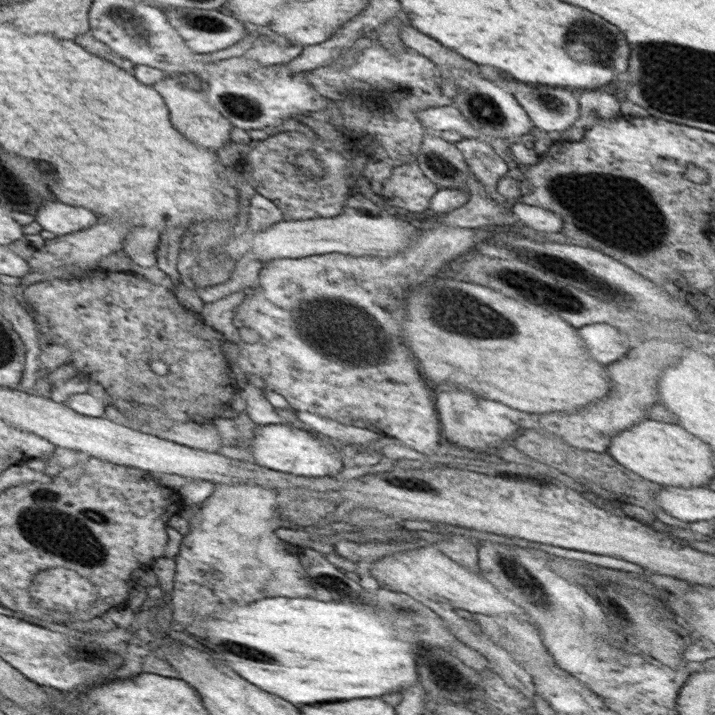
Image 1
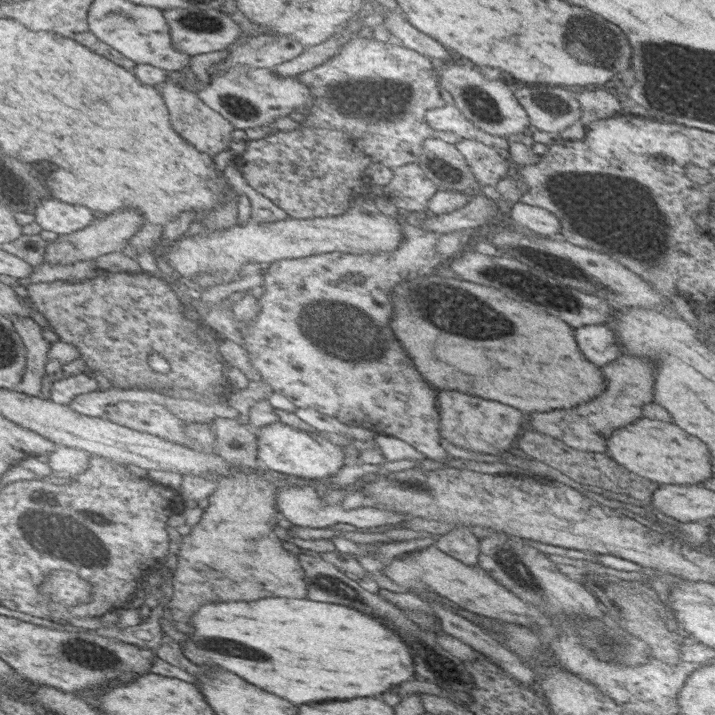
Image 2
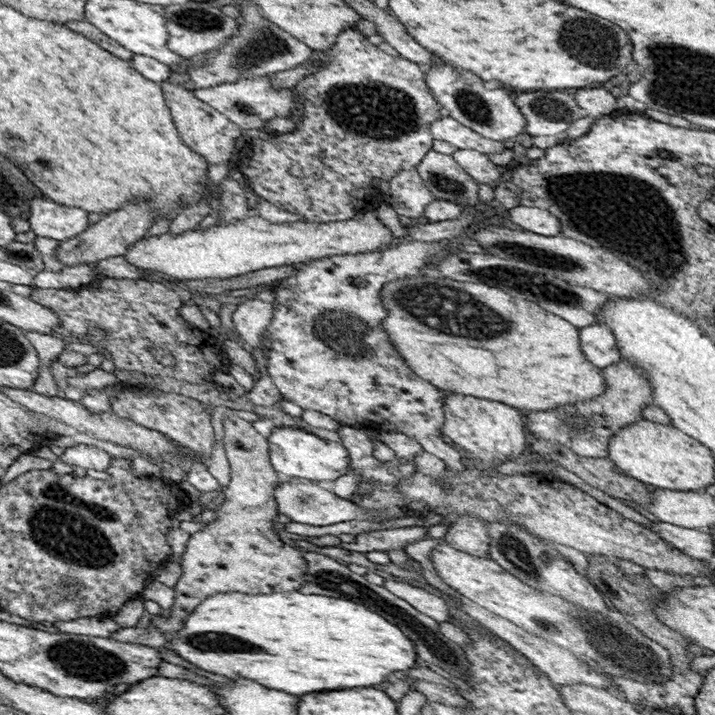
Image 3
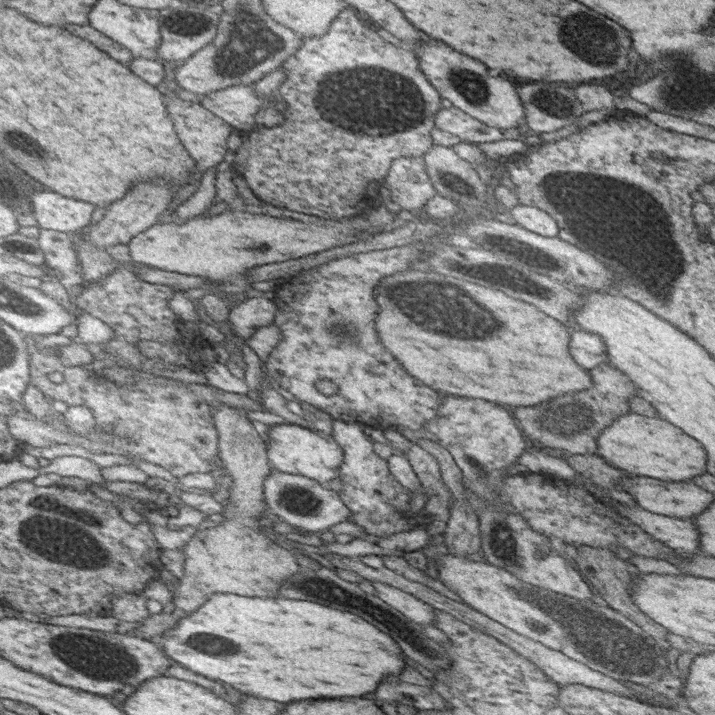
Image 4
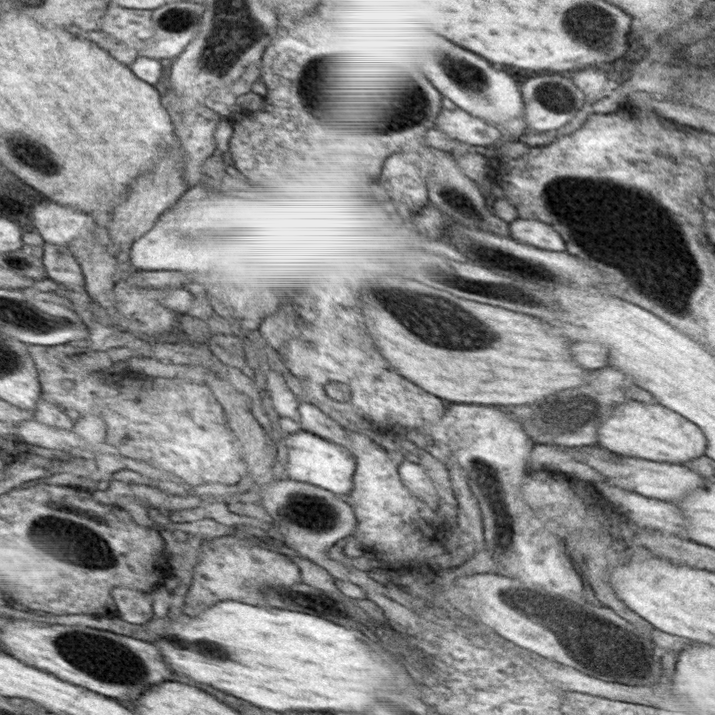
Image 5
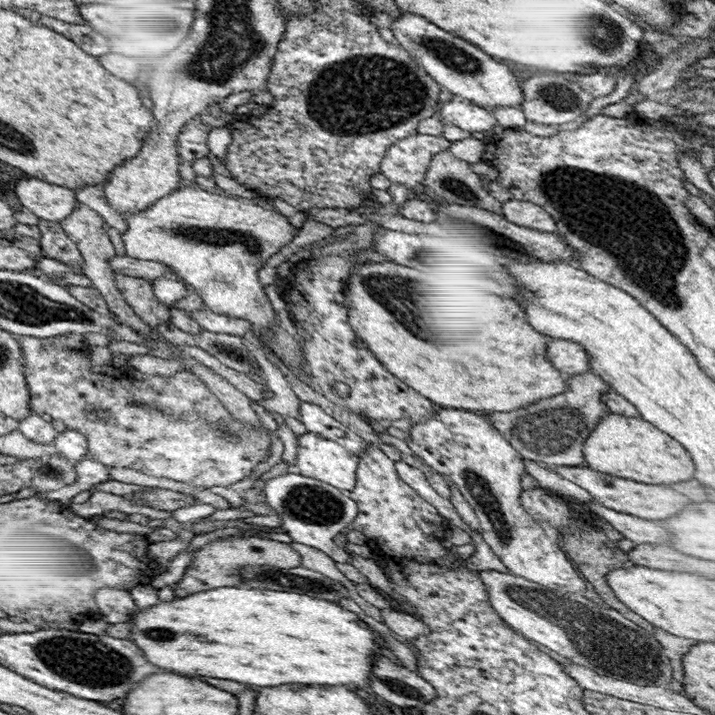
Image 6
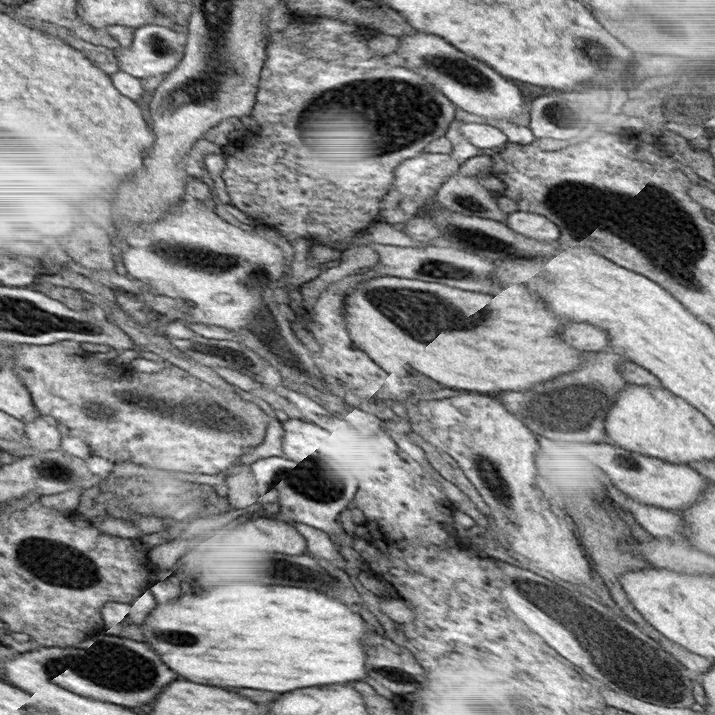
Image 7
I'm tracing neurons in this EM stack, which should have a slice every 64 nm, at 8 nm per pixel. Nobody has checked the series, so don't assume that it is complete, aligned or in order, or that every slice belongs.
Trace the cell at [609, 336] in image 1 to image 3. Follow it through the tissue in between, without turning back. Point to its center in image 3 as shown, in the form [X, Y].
[598, 343]

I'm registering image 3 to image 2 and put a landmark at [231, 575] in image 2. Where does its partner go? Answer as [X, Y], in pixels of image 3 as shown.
[235, 572]

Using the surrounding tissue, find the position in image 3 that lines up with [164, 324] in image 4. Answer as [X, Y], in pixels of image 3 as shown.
[168, 327]

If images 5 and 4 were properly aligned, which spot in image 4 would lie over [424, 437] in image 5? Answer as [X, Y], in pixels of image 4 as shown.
[415, 430]

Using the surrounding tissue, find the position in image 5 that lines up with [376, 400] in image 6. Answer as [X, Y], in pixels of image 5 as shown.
[380, 399]

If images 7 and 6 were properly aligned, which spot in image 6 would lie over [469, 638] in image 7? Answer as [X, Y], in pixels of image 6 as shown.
[471, 649]

